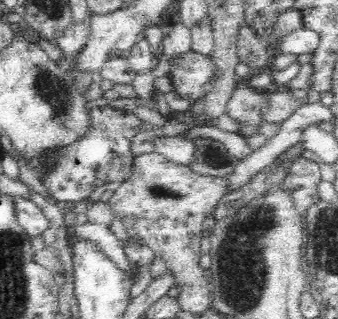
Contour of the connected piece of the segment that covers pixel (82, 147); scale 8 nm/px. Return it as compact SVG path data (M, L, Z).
M95 106L89 112L88 126L82 136L67 145L47 148L38 156L26 159L27 165L35 171L35 177L45 187L45 193L55 201L88 201L91 193L113 187L130 174L134 160L130 145L143 121L136 115L113 110L109 106Z

